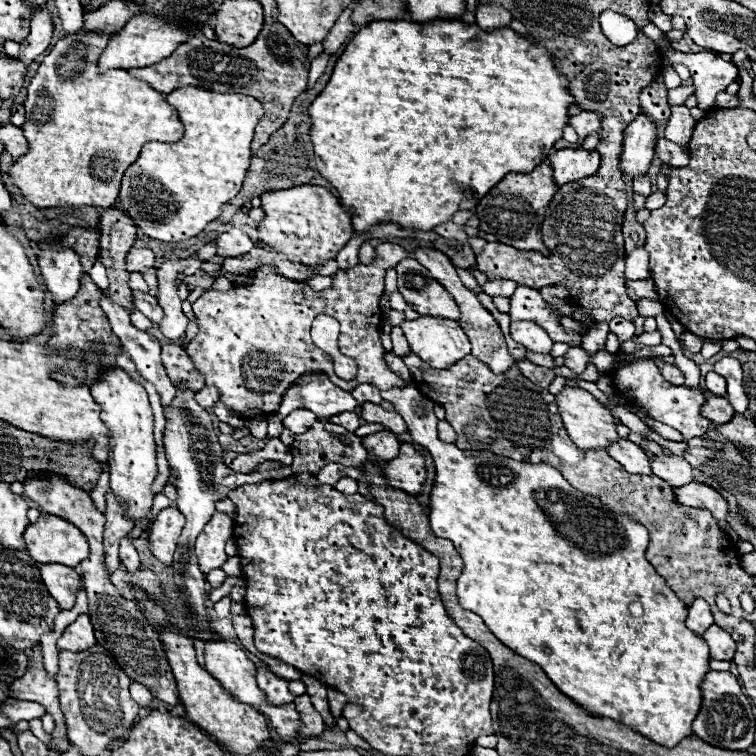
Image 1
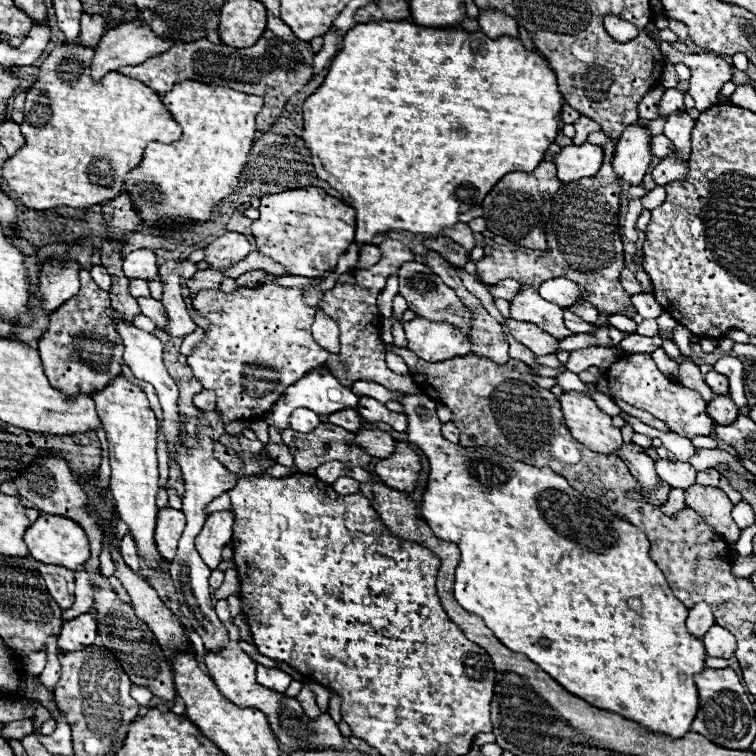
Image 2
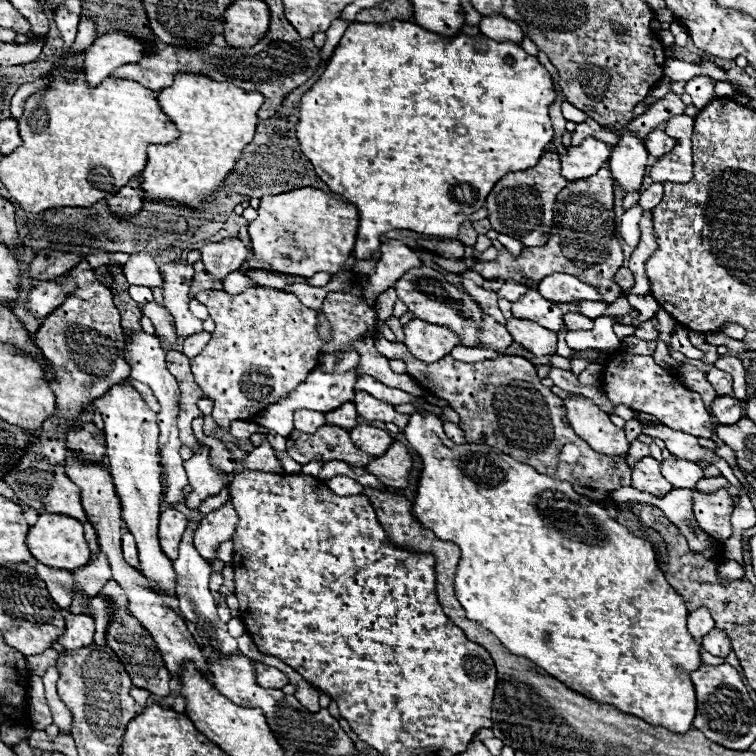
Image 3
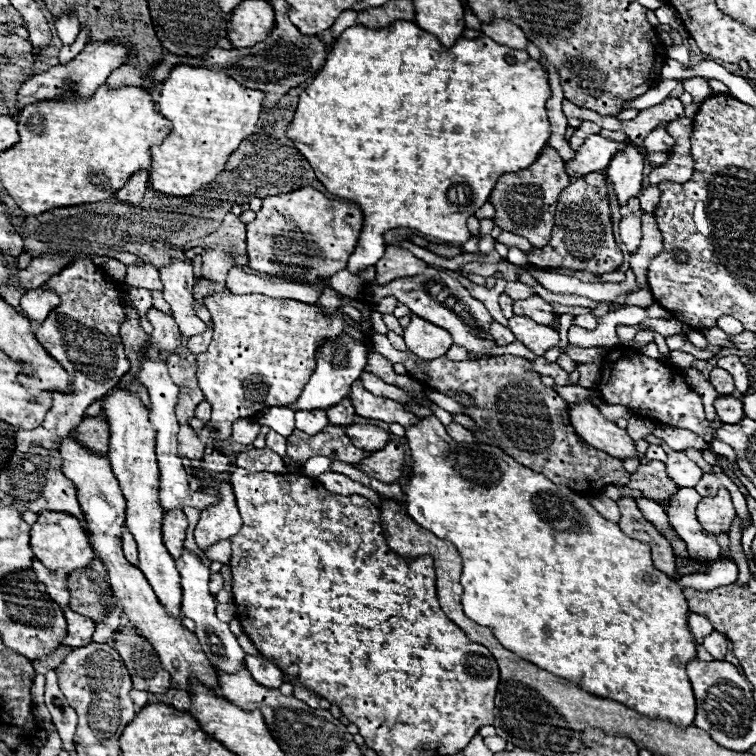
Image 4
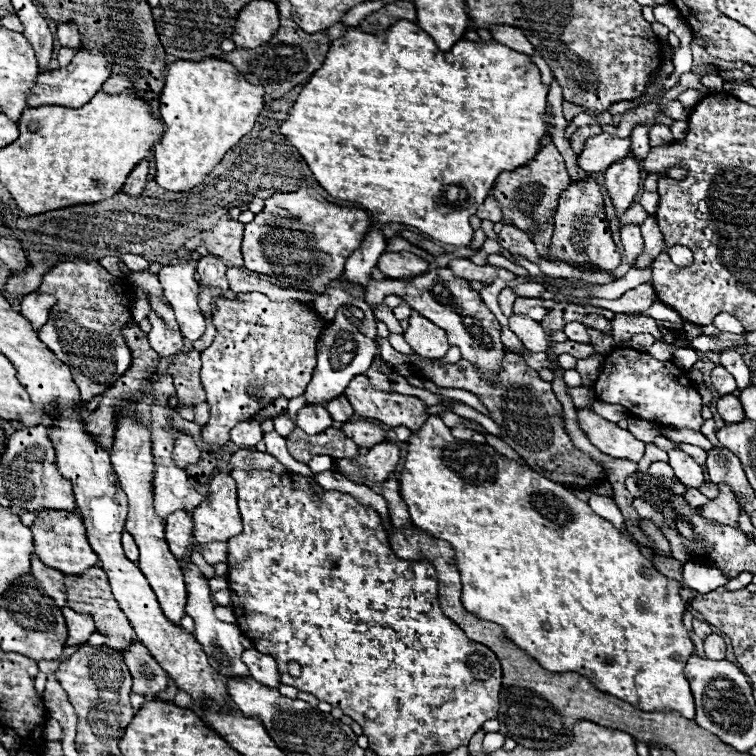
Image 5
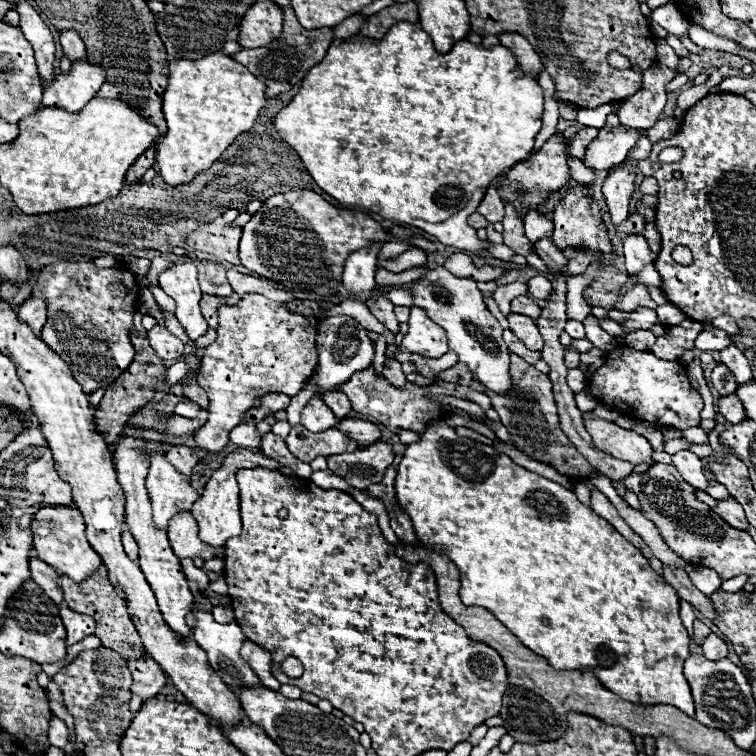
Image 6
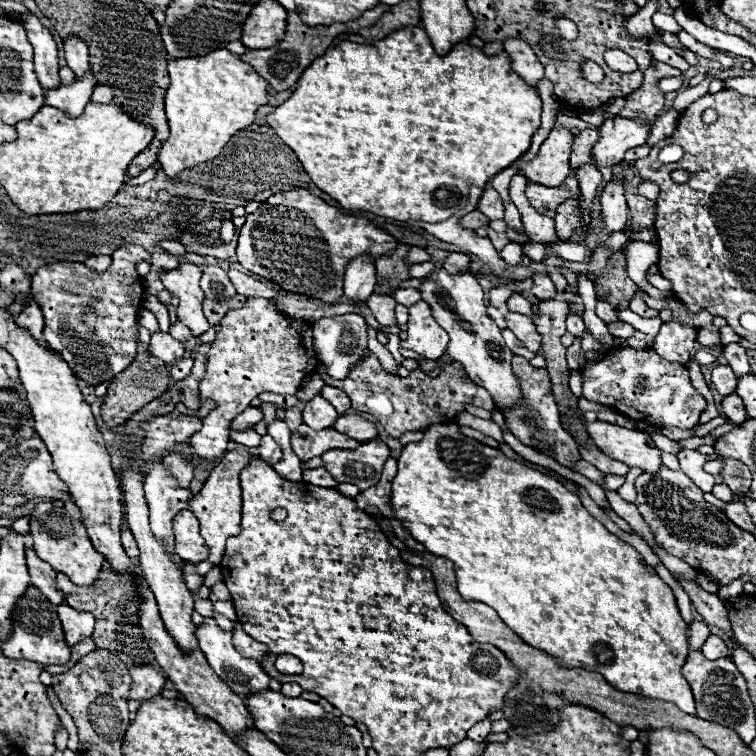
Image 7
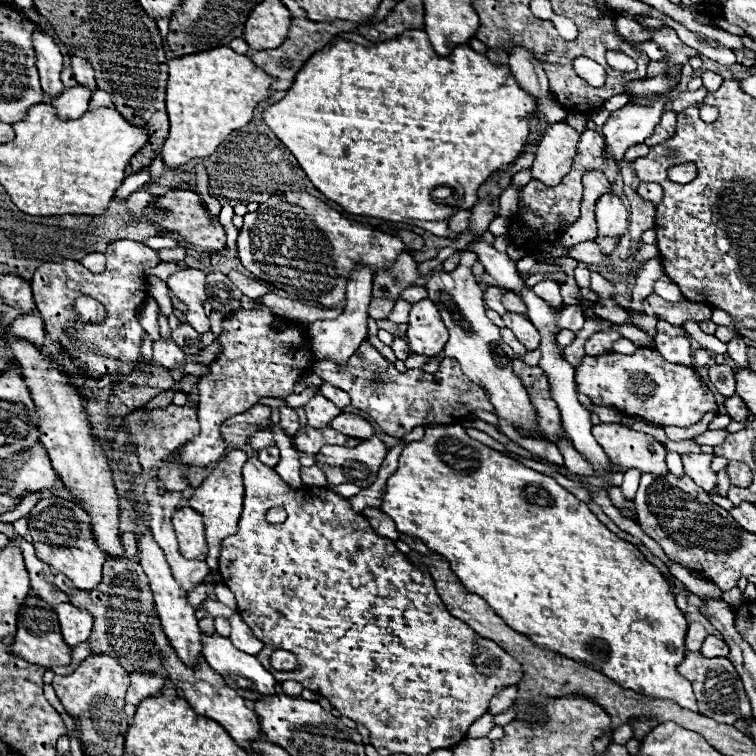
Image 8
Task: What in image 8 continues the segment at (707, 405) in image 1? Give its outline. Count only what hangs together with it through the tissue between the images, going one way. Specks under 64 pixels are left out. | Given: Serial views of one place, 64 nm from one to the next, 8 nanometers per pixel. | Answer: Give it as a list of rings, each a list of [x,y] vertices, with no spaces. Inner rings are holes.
[[[734,394],[734,398],[726,398],[724,408],[726,408],[728,416],[730,416],[732,420],[736,420],[736,422],[744,422],[744,420],[748,418],[746,404],[744,404],[744,402],[742,402],[742,398],[738,398],[736,394]]]

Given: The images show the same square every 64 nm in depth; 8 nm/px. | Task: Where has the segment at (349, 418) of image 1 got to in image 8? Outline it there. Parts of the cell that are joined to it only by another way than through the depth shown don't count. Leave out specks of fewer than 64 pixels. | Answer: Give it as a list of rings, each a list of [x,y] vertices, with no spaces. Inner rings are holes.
[[[326,382],[320,386],[320,394],[326,396],[326,398],[330,398],[330,402],[334,402],[338,408],[350,406],[350,396],[344,390],[338,390],[338,388],[334,388],[334,386],[326,384]]]

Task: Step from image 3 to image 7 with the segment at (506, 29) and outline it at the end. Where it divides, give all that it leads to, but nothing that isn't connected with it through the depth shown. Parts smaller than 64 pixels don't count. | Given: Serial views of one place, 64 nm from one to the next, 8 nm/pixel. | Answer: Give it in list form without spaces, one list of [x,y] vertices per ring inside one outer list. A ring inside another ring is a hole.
[[[506,38],[504,40],[504,50],[512,58],[512,68],[520,74],[524,82],[530,86],[536,86],[538,80],[544,78],[544,66],[540,64],[538,56],[530,46],[526,46],[524,40],[518,38]]]

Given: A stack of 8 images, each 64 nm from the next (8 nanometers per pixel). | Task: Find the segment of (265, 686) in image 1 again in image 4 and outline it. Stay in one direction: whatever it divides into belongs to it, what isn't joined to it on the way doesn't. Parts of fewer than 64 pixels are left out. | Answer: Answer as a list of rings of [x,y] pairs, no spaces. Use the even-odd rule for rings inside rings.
[[[246,656],[246,668],[252,672],[254,680],[266,688],[280,688],[284,684],[284,674],[278,666],[270,664],[262,656]]]

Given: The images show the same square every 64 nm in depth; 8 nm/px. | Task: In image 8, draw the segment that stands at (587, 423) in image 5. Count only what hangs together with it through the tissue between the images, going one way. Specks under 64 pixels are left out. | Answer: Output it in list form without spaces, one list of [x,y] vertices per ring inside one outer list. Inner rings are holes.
[[[596,424],[592,426],[596,442],[604,448],[610,462],[624,468],[638,468],[644,474],[666,474],[664,446],[642,432],[622,424]]]

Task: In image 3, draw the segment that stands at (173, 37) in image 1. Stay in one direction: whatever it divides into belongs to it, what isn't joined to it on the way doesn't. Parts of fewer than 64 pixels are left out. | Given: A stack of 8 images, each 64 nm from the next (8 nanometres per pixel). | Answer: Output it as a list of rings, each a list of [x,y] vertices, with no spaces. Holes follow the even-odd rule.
[[[112,32],[100,36],[88,50],[84,58],[84,72],[88,84],[94,88],[104,78],[108,78],[118,66],[136,64],[146,54],[146,44],[126,32]]]

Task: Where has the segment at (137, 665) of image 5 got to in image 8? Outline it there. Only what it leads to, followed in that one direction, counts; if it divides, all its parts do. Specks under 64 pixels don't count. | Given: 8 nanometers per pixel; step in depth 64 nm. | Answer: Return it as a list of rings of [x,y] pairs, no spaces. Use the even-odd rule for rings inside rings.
[[[130,672],[132,684],[126,692],[128,704],[140,704],[144,698],[158,696],[164,688],[164,676],[160,674],[144,674],[144,672]]]

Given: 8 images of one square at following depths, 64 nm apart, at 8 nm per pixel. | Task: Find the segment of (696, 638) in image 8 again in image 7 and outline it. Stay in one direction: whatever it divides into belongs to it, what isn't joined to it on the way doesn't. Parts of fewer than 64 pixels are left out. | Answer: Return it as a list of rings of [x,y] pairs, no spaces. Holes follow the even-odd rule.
[[[692,622],[690,624],[690,638],[688,638],[688,642],[690,642],[690,650],[700,650],[700,646],[706,642],[706,638],[710,636],[710,630],[708,630],[708,626],[704,624],[704,622]]]

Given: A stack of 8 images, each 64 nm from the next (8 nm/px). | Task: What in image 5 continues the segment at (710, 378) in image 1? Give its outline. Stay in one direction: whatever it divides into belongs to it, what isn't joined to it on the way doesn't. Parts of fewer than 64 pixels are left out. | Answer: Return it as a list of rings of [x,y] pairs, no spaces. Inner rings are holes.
[[[716,366],[714,370],[712,370],[712,386],[724,396],[724,394],[732,394],[734,390],[736,390],[736,382],[734,382],[734,378],[732,378],[732,374],[726,370],[726,368],[722,368],[722,366]]]

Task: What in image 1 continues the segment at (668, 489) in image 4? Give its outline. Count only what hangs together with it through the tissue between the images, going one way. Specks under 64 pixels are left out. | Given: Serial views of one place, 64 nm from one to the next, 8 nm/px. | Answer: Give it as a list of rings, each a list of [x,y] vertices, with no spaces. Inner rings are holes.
[[[620,438],[618,442],[610,444],[610,446],[606,448],[606,452],[608,452],[614,460],[618,460],[630,474],[632,474],[632,472],[634,472],[634,474],[650,474],[648,456],[646,456],[646,452],[644,452],[638,444]]]

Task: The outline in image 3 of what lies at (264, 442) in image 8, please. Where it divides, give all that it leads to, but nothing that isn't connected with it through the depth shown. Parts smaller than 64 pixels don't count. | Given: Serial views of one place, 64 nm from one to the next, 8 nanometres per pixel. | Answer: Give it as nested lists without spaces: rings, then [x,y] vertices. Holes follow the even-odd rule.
[[[234,420],[230,424],[230,434],[240,438],[240,440],[248,440],[250,434],[254,434],[258,430],[258,424],[254,422],[248,422],[248,420]]]

